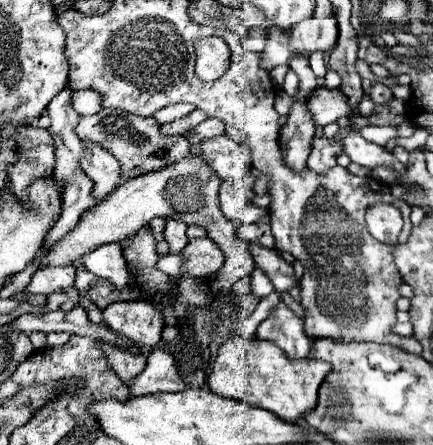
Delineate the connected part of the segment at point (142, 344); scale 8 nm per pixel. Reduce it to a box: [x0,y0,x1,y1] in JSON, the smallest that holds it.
[104,300,164,350]

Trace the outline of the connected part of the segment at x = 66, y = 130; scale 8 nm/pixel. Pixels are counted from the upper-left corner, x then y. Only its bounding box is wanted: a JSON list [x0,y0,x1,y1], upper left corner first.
[40,86,94,256]

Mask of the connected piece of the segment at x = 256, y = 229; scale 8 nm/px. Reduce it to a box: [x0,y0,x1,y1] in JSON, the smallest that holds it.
[236,212,274,248]

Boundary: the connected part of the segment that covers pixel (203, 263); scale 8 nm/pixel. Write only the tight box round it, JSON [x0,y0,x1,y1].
[182,236,224,278]

